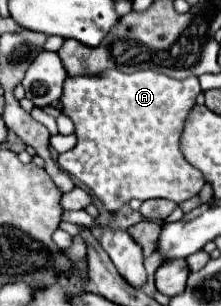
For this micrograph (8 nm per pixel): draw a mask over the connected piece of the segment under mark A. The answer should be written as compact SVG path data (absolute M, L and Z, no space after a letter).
M111 69L97 77L67 77L63 115L75 123L77 145L59 155L59 167L87 185L109 211L135 197L141 201L163 197L177 205L195 197L205 179L183 159L179 137L199 93L198 77L171 79L151 69L131 75Z

